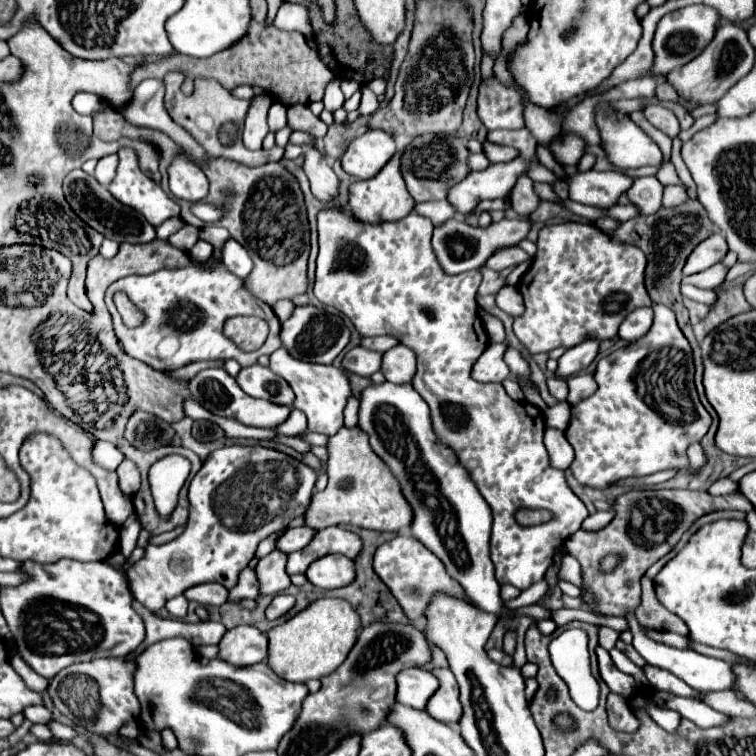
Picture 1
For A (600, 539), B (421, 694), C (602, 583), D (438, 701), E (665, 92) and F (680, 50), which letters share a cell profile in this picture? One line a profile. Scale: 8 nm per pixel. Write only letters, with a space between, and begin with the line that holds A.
A C
B
D
E
F

